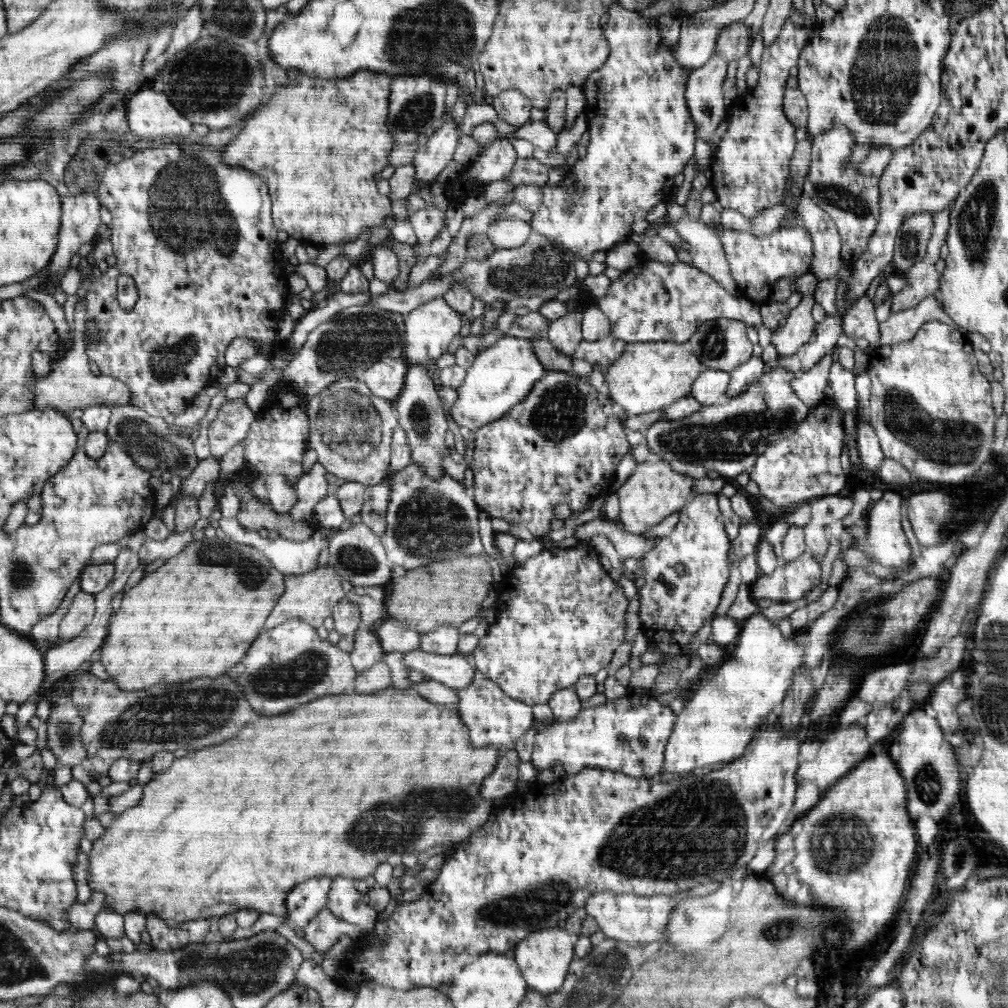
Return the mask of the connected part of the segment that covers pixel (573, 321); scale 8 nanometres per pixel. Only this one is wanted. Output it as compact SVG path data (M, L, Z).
M577 299L568 304L570 310L548 324L546 338L560 353L573 356L575 348L582 338L582 314L585 311L584 302Z

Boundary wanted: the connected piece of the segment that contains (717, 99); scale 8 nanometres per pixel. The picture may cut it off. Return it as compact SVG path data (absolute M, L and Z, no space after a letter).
M714 53L700 68L692 70L686 84L686 103L696 126L697 139L709 141L725 120L724 80L728 63Z

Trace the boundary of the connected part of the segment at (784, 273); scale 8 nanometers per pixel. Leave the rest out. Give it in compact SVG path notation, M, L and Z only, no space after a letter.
M704 203L700 211L700 217L704 224L716 229L723 243L726 257L729 261L729 269L737 284L742 297L752 301L763 303L770 300L776 281L780 278L801 277L803 274L812 273L812 258L814 257L814 242L812 234L800 215L793 218L789 227L780 227L769 235L756 237L743 230L734 230L722 227L722 215L710 203Z

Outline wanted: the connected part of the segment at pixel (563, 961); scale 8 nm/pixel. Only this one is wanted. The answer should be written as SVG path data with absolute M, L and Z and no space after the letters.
M556 926L554 928L542 928L542 930L536 930L536 932L530 932L522 942L518 942L514 946L514 949L509 954L516 959L522 975L526 978L529 990L536 990L544 995L548 995L556 992L562 986L562 982L564 982L566 974L568 974L568 966L572 964L572 960L576 957L574 954L575 940L576 937L566 931L566 929L559 929Z

